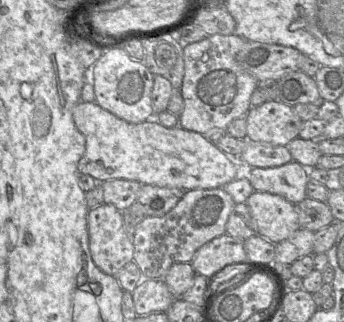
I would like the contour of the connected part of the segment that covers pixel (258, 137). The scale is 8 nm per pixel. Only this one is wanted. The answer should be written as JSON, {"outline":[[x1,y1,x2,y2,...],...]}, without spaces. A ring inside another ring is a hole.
{"outline":[[267,101,246,114,247,139,261,145,287,146,299,137,303,121,293,107]]}

